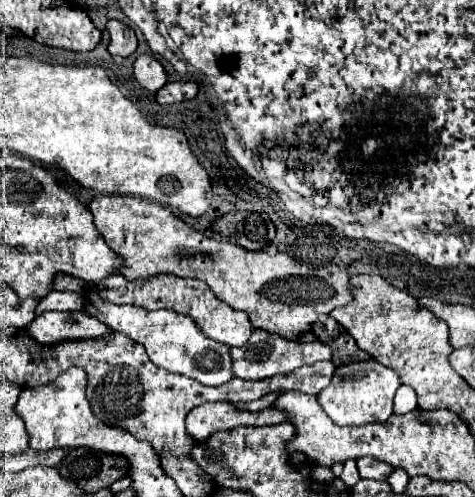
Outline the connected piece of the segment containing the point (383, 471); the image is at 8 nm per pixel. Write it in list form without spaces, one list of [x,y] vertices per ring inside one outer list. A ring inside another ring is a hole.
[[[370,456],[356,460],[356,466],[360,472],[360,478],[368,478],[368,480],[384,480],[392,472],[392,466],[388,466],[386,462],[378,462],[376,458],[370,458]]]

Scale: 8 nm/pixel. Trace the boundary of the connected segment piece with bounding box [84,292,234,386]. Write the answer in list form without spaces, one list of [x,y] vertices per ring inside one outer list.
[[[88,292],[84,298],[84,312],[98,318],[106,326],[110,326],[114,332],[126,334],[138,344],[144,344],[148,350],[148,358],[174,374],[182,374],[188,378],[194,378],[206,386],[220,386],[224,382],[230,382],[234,378],[232,374],[232,358],[226,344],[214,342],[212,338],[206,338],[202,330],[198,330],[198,324],[194,324],[192,318],[182,316],[174,310],[144,310],[136,306],[120,306],[112,304],[100,298],[98,292]]]

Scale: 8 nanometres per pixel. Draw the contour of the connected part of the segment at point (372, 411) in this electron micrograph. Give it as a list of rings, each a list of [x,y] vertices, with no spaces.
[[[376,360],[354,362],[348,366],[340,366],[334,372],[334,378],[326,390],[318,394],[320,406],[338,426],[362,426],[370,422],[386,422],[392,416],[394,394],[400,386],[400,378],[396,370],[382,366]]]

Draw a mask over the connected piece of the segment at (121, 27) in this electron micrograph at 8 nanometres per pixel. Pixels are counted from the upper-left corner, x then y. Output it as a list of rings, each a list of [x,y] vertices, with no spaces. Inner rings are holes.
[[[110,20],[106,24],[108,32],[110,32],[110,46],[108,46],[108,52],[112,56],[130,56],[136,46],[138,46],[138,38],[134,34],[134,30],[130,26],[126,26],[124,22],[118,22],[118,20]]]

